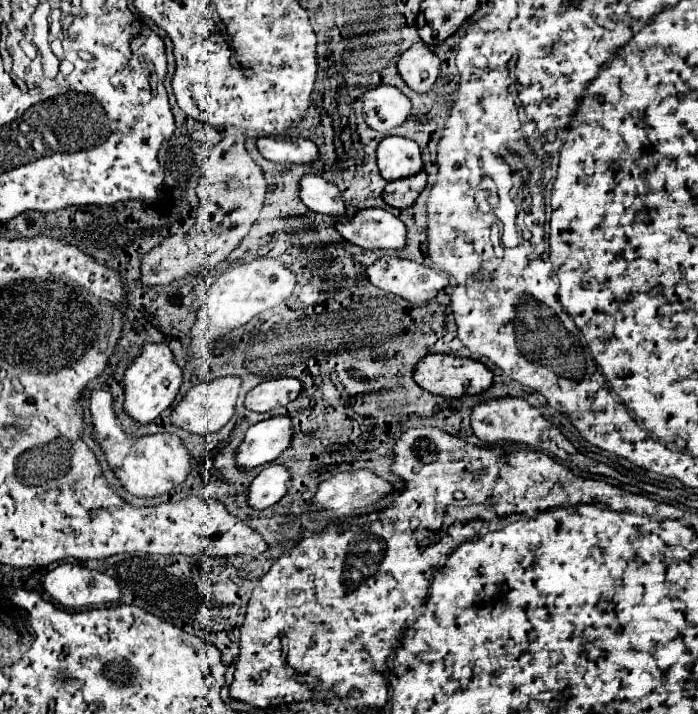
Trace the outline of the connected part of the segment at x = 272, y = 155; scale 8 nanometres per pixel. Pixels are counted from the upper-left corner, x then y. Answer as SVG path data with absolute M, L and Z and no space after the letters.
M258 138L258 152L270 162L304 162L310 164L318 158L318 148L306 138Z

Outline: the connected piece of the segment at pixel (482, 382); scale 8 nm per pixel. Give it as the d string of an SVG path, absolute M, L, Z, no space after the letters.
M426 354L416 366L414 366L414 380L418 386L432 394L442 394L448 398L462 398L462 396L474 396L482 394L492 384L492 372L478 360L472 358L458 358L452 354Z

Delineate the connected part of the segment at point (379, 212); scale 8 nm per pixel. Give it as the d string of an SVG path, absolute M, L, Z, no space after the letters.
M364 208L350 220L338 220L336 228L346 242L360 248L398 250L406 244L406 226L382 208Z

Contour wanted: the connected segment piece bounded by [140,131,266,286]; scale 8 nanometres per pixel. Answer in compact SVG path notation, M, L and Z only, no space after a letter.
M230 131L223 140L217 144L208 154L208 158L203 161L201 166L200 182L198 182L198 198L200 198L200 208L198 208L198 218L194 228L190 230L190 241L185 237L170 235L166 240L162 240L148 256L142 260L142 284L170 284L178 278L184 278L190 274L194 268L216 268L222 260L228 258L228 254L238 246L238 242L250 232L252 222L258 218L266 194L266 182L262 176L260 166L250 158L245 148L245 136L242 131Z

